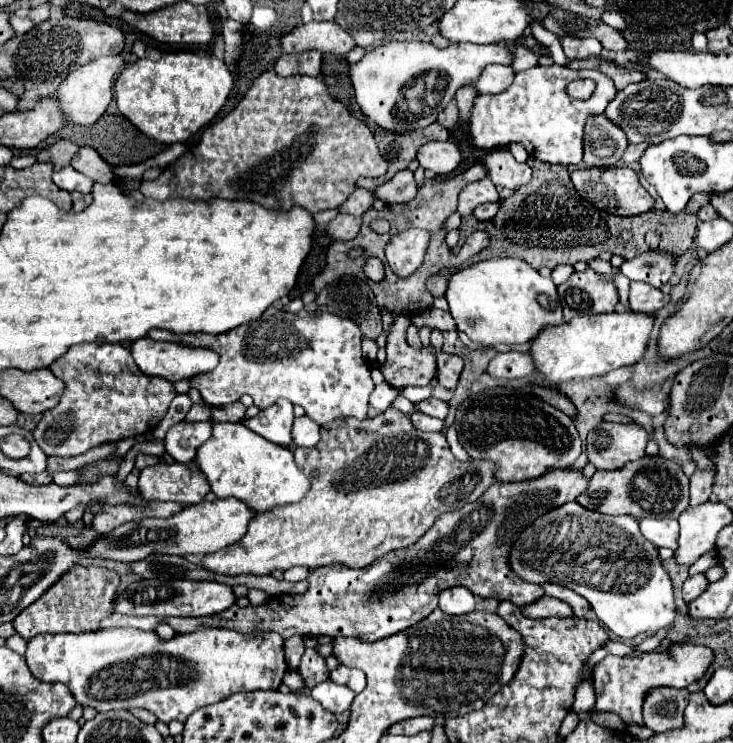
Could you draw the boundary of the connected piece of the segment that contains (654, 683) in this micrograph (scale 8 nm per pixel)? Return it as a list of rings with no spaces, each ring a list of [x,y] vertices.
[[[676,645],[666,653],[652,651],[634,657],[608,655],[594,667],[594,675],[592,675],[594,691],[596,691],[594,709],[598,713],[616,713],[626,725],[642,725],[642,705],[648,691],[656,687],[674,687],[674,689],[688,687],[706,673],[712,659],[714,659],[712,651],[700,645]]]

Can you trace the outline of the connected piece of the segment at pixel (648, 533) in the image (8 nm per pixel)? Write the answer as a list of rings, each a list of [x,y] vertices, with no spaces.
[[[640,519],[642,535],[656,547],[676,549],[678,521],[676,519]]]

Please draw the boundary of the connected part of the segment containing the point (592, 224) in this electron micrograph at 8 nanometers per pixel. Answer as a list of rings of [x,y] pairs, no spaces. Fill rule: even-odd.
[[[528,157],[526,163],[532,169],[532,179],[526,185],[522,185],[512,197],[502,201],[502,207],[494,219],[478,221],[472,215],[462,217],[458,247],[462,247],[464,239],[472,231],[480,229],[490,235],[490,245],[484,249],[484,255],[518,257],[530,263],[534,269],[542,269],[542,267],[554,269],[562,263],[574,265],[578,261],[590,261],[598,257],[602,251],[610,251],[612,255],[632,259],[640,253],[650,251],[650,247],[644,241],[644,233],[658,231],[662,233],[658,251],[674,253],[674,257],[680,257],[694,243],[698,217],[690,211],[698,213],[698,209],[708,205],[710,201],[708,193],[696,193],[688,201],[688,205],[680,211],[680,215],[670,215],[668,211],[664,213],[648,211],[636,217],[620,217],[620,215],[600,211],[588,201],[584,201],[574,189],[568,169],[564,165],[548,165],[534,157]]]

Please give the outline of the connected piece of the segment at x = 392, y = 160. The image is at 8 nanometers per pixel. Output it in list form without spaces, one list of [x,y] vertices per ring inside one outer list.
[[[432,123],[426,129],[418,129],[410,133],[392,133],[392,131],[378,129],[374,135],[376,135],[376,143],[380,147],[382,157],[388,161],[388,171],[384,175],[384,181],[388,181],[394,173],[406,169],[408,163],[416,159],[416,151],[424,143],[450,139],[450,133],[438,123]]]

